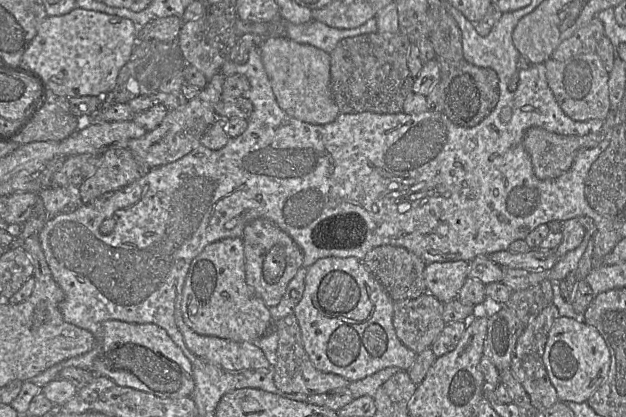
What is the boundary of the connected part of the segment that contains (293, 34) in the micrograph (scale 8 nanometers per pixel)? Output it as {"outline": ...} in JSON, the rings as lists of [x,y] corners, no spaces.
{"outline":[[[374,17],[354,29],[337,29],[315,20],[299,25],[287,22],[283,34],[297,43],[312,45],[330,55],[342,39],[376,32],[377,20]]]}

